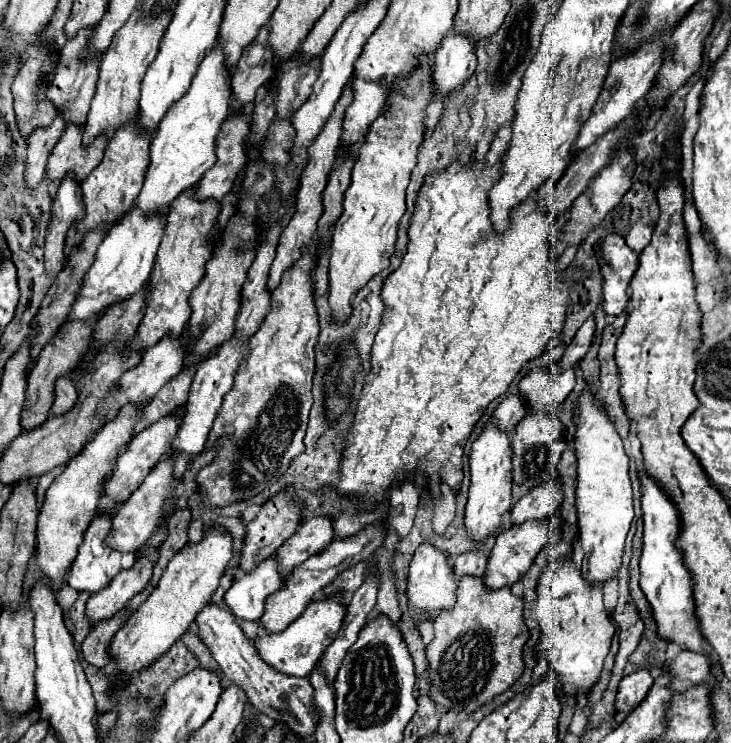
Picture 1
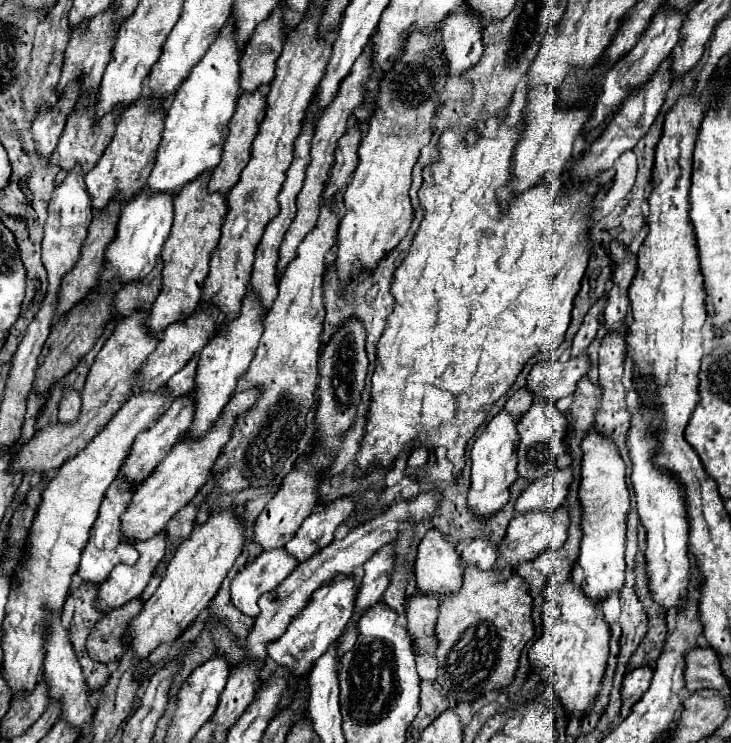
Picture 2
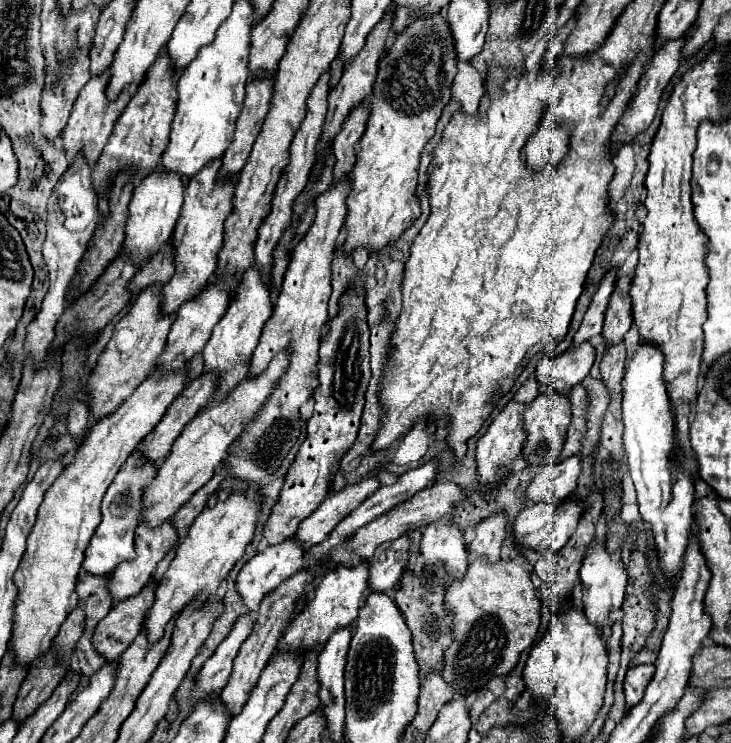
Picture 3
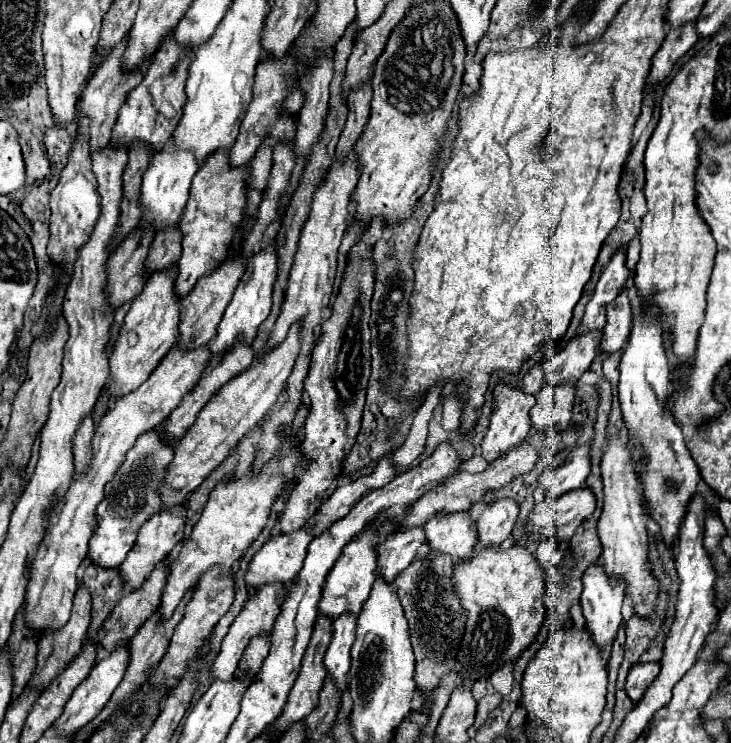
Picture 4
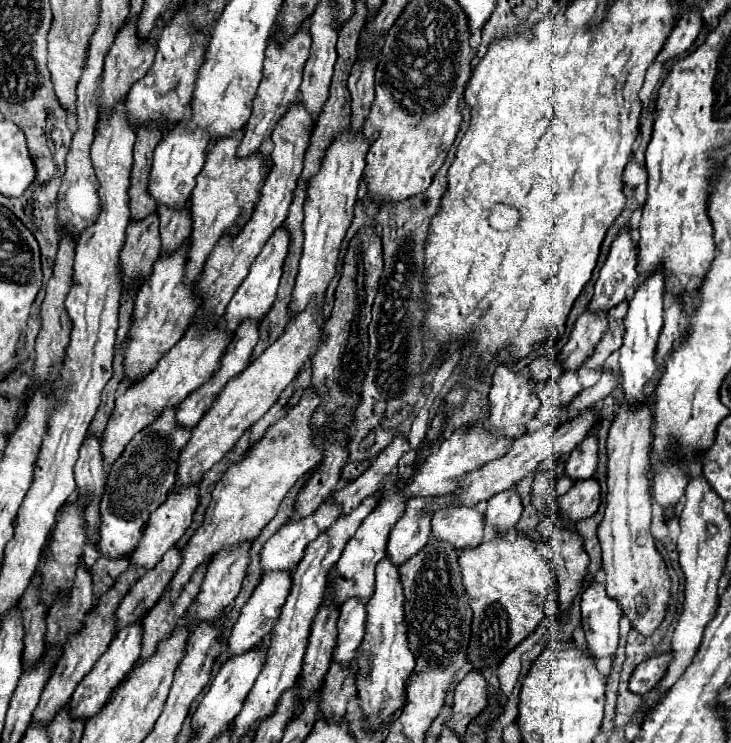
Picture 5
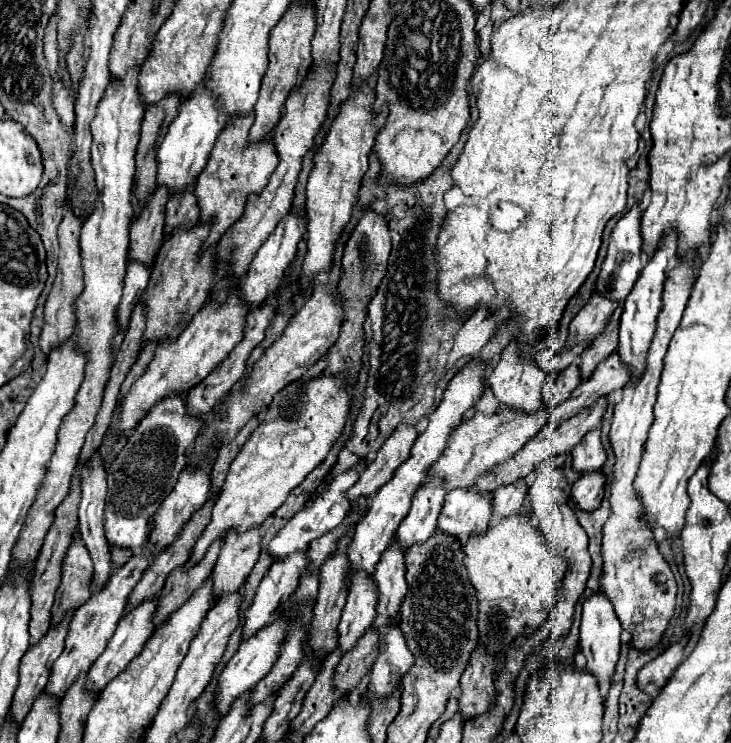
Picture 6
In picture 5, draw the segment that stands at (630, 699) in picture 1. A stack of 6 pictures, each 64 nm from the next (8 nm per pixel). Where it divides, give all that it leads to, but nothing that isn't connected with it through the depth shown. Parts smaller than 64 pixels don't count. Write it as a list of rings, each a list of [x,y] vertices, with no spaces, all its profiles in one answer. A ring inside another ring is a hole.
[[[672,652],[658,654],[654,658],[644,660],[644,664],[636,666],[636,670],[630,678],[630,690],[634,694],[642,694],[642,696],[656,690],[656,684],[660,684],[660,680],[666,676],[670,662],[672,662]]]

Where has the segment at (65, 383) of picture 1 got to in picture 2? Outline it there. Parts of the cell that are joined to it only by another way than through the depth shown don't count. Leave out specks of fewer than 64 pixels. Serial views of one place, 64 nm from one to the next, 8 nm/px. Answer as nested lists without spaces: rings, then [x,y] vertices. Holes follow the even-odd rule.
[[[66,390],[64,392],[64,398],[60,402],[60,408],[58,408],[58,418],[62,424],[72,424],[80,418],[80,410],[82,410],[82,402],[80,402],[80,396],[78,392],[74,390]]]

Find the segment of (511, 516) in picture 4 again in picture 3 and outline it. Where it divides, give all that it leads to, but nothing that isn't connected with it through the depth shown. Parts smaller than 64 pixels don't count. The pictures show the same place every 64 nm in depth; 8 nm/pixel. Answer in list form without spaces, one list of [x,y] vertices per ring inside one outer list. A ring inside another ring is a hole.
[[[498,512],[484,518],[476,526],[476,538],[468,544],[468,552],[476,556],[486,556],[488,560],[498,560],[500,546],[508,536],[508,524],[510,520],[506,512]]]

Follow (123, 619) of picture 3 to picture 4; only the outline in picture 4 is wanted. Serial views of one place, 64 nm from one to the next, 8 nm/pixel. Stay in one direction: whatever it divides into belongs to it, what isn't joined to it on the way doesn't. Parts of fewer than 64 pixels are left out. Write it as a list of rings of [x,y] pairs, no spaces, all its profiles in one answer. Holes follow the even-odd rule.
[[[162,560],[156,564],[154,572],[144,580],[144,584],[134,590],[130,596],[122,596],[120,602],[110,612],[108,620],[104,622],[104,638],[100,644],[112,652],[120,640],[130,640],[136,630],[152,616],[152,612],[162,602],[162,592],[170,574],[170,562]]]

